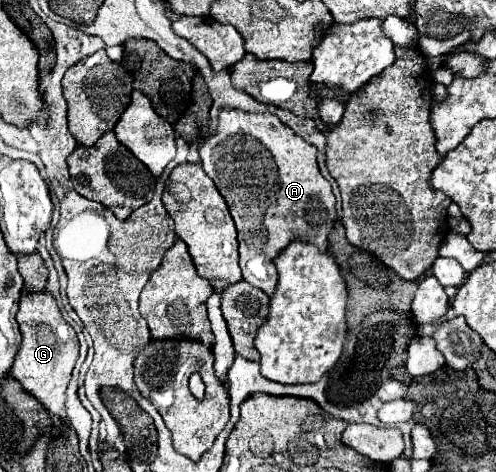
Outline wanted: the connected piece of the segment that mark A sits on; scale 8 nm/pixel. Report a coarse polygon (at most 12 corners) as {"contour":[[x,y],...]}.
{"contour":[[219,112],[199,146],[243,280],[275,292],[295,238],[335,220],[317,148],[271,112]]}

